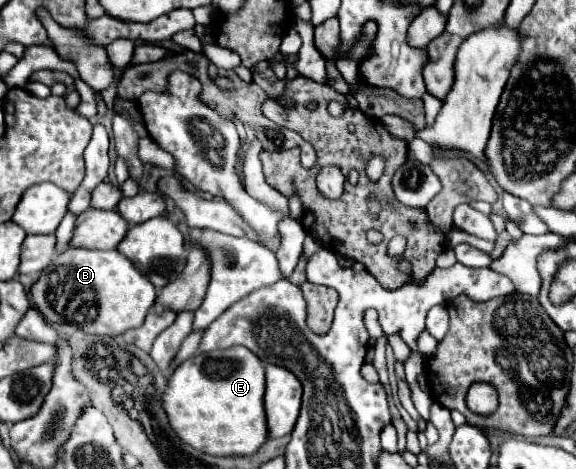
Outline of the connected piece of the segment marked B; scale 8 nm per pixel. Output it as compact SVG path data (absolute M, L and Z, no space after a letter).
M71 247L53 257L51 265L43 269L31 297L47 323L71 323L93 335L123 335L145 321L147 311L155 303L157 289L117 249L91 251Z

